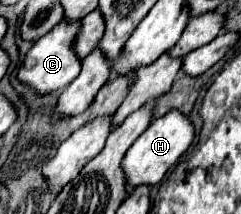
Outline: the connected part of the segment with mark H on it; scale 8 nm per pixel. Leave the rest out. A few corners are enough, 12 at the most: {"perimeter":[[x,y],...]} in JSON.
{"perimeter":[[181,112],[153,120],[123,156],[127,194],[161,182],[195,138]]}

